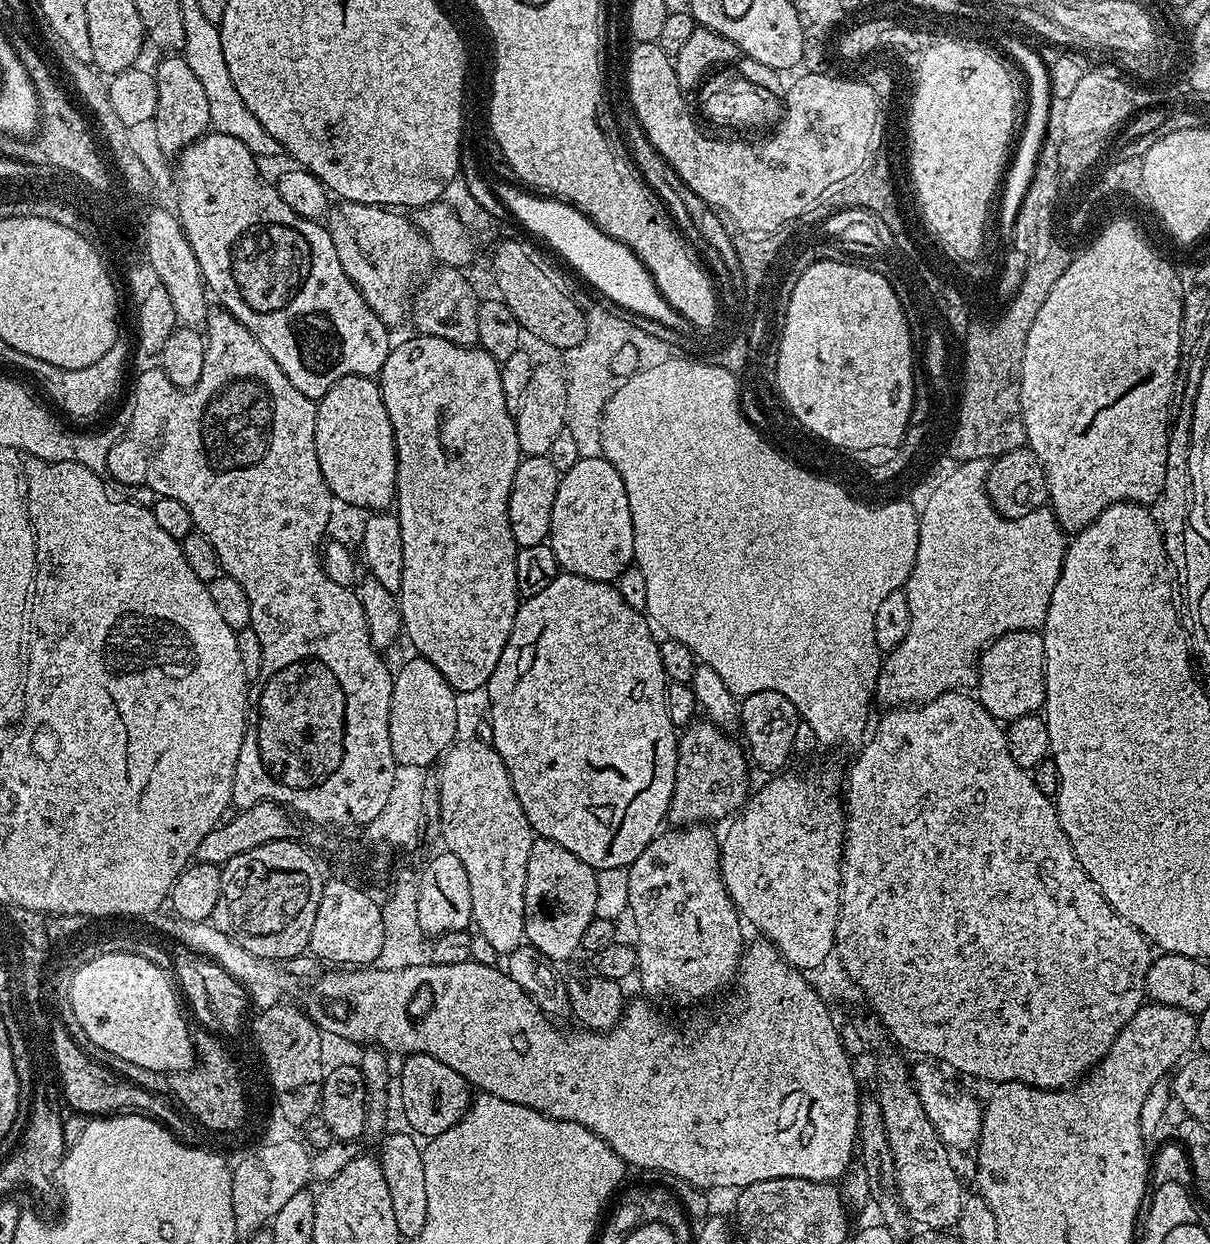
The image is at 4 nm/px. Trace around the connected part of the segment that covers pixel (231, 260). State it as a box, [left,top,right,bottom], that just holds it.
[174,130,394,402]

